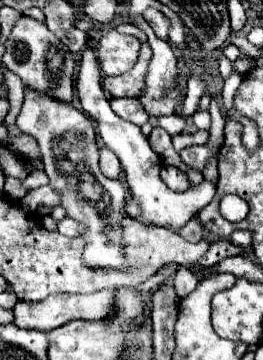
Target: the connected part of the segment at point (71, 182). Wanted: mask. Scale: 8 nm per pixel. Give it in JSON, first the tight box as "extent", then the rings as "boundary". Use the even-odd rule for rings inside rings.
{"extent":[16,94,126,272],"boundary":[[[28,94],[24,96],[24,106],[16,118],[16,126],[34,136],[42,158],[44,170],[50,178],[50,186],[62,192],[60,206],[66,210],[66,216],[84,224],[82,238],[86,240],[84,246],[84,262],[90,268],[98,268],[92,264],[88,256],[102,256],[102,268],[114,268],[126,272],[126,256],[124,256],[124,236],[122,236],[122,220],[126,218],[126,188],[118,180],[108,180],[98,168],[98,146],[96,146],[96,130],[92,120],[76,110],[74,106],[62,104],[52,96],[44,94]],[[90,174],[90,184],[84,180]]]}

